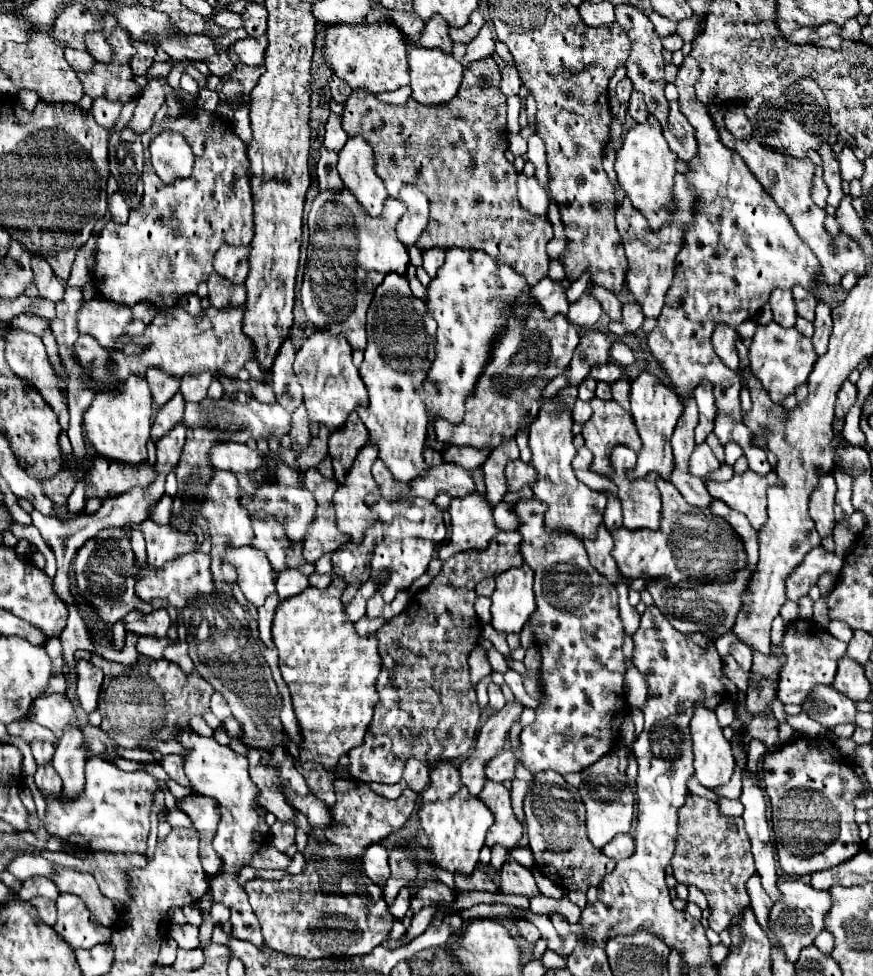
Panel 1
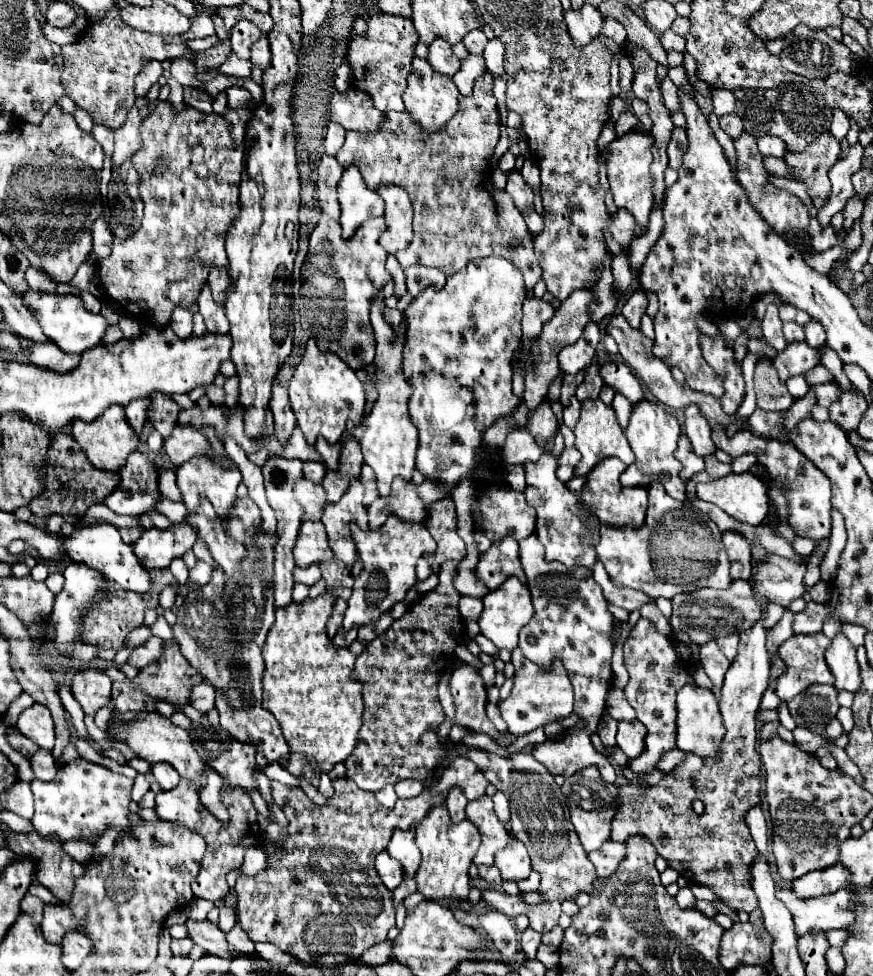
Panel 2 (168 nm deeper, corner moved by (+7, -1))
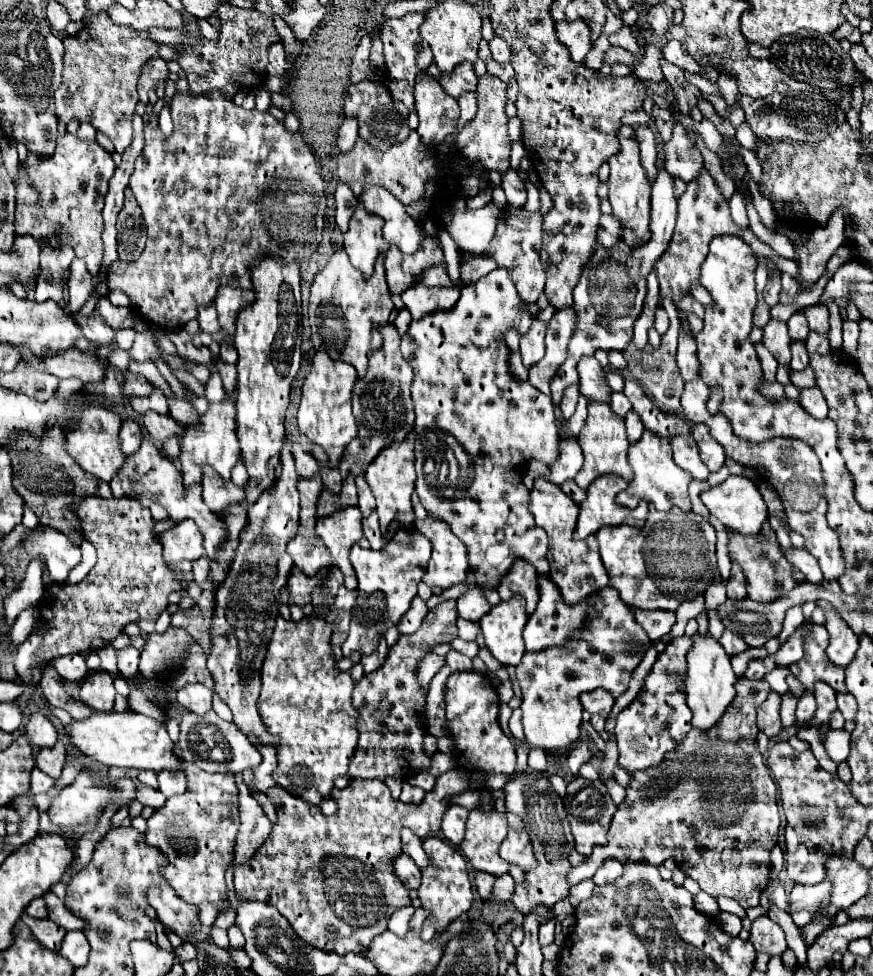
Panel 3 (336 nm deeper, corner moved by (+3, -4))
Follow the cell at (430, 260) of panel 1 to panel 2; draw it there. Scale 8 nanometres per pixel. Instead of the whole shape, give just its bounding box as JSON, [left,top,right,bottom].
[405,266,445,298]

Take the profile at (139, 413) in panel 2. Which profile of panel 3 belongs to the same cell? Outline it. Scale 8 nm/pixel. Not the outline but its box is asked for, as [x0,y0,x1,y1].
[121,419,143,455]

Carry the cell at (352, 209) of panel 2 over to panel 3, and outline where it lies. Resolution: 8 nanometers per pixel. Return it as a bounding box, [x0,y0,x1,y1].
[343,201,389,277]

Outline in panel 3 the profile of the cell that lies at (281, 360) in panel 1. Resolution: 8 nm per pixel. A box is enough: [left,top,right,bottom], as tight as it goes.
[207,435,299,745]

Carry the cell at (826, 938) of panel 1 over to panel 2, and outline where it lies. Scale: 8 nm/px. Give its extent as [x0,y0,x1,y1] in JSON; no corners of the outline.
[827,930,849,948]

